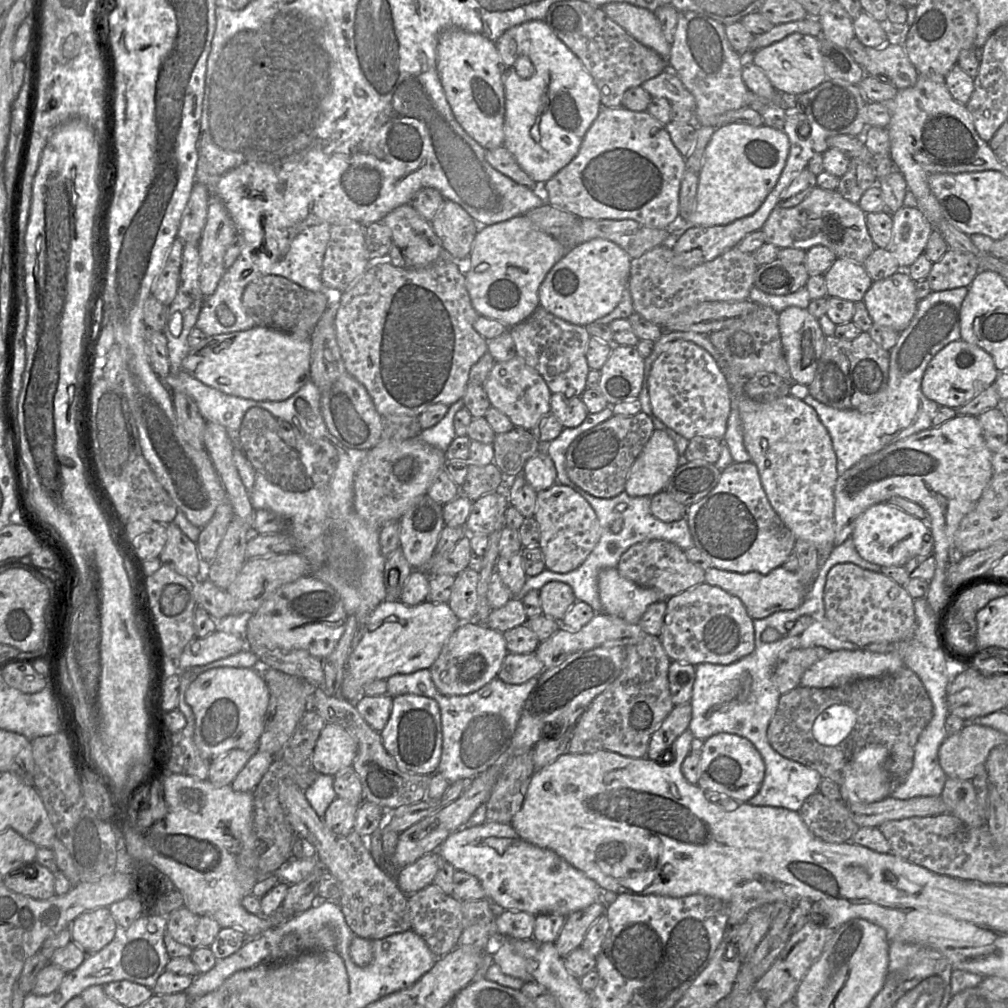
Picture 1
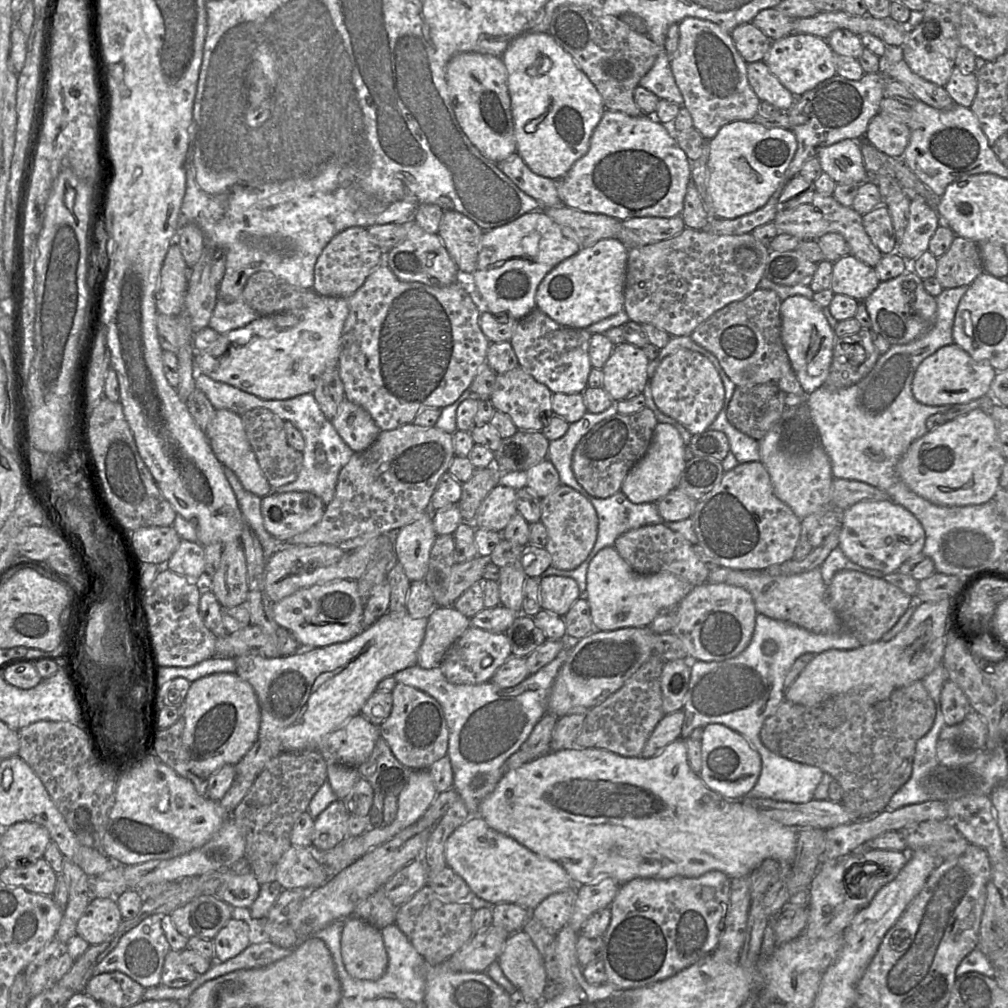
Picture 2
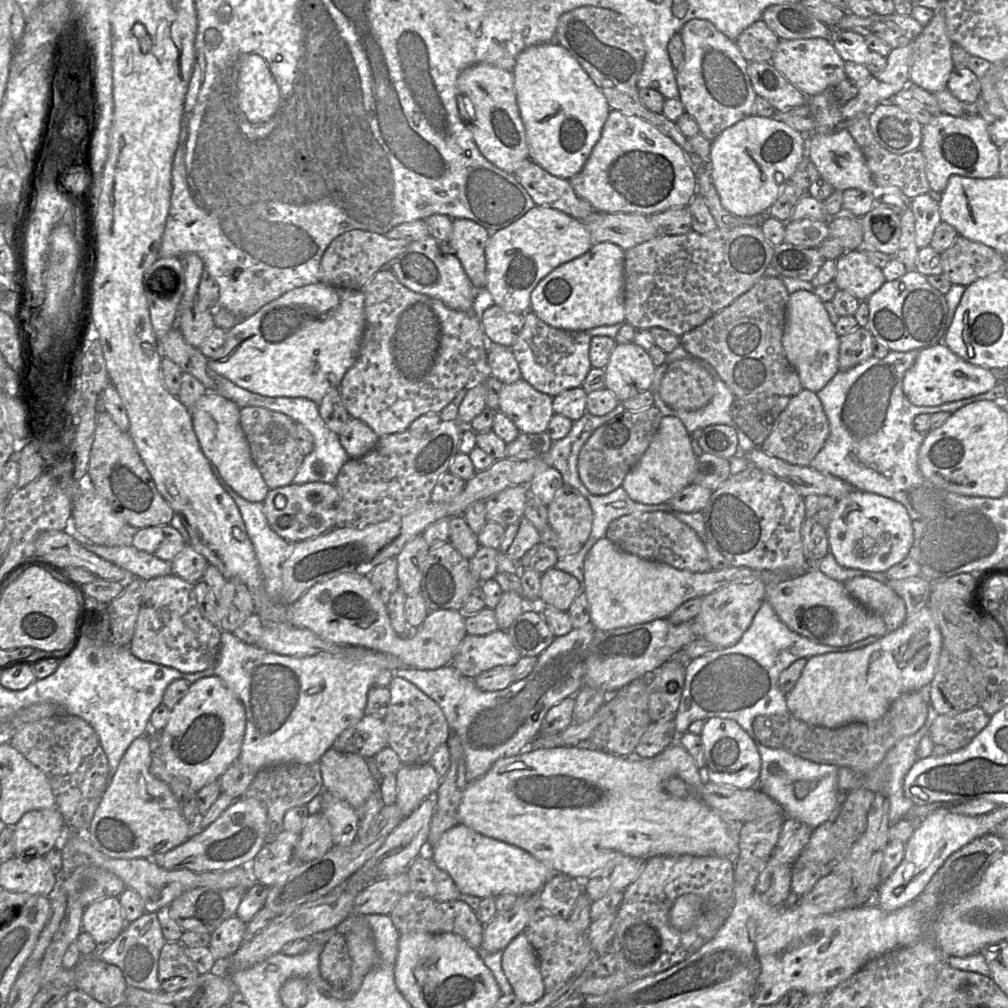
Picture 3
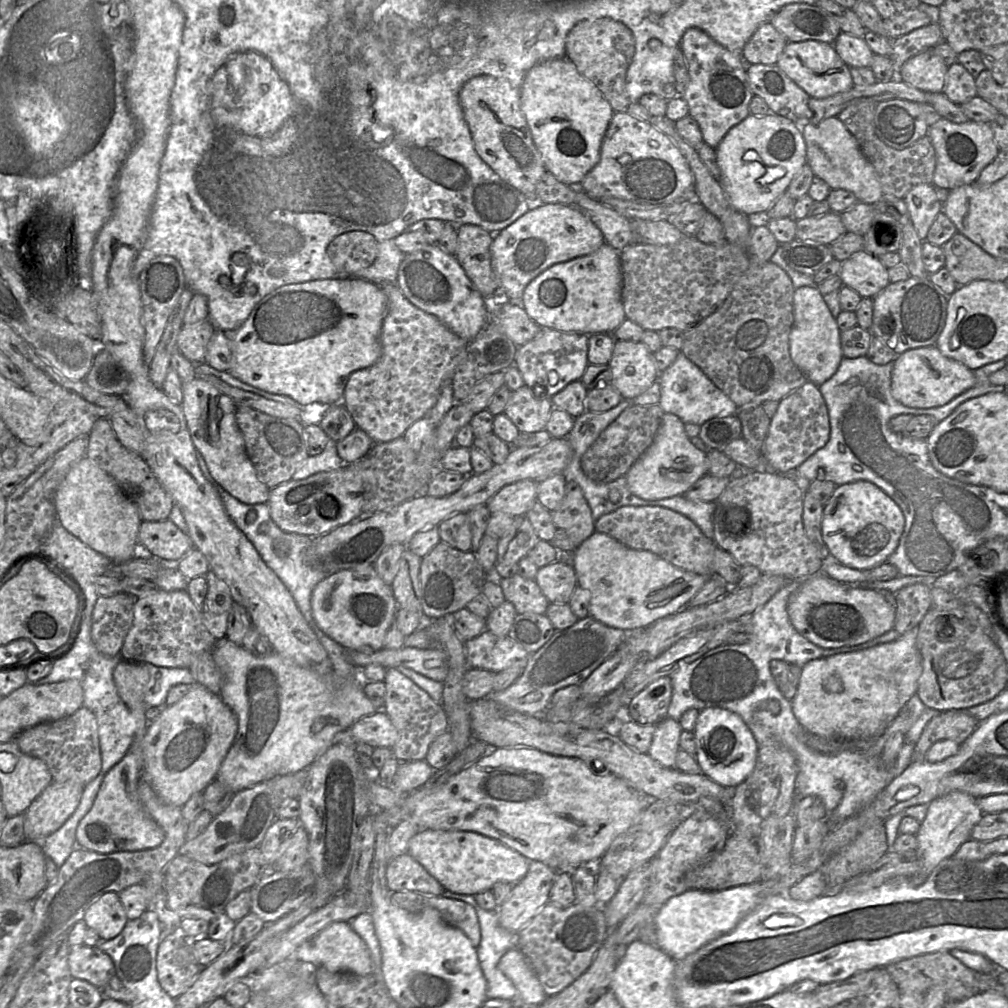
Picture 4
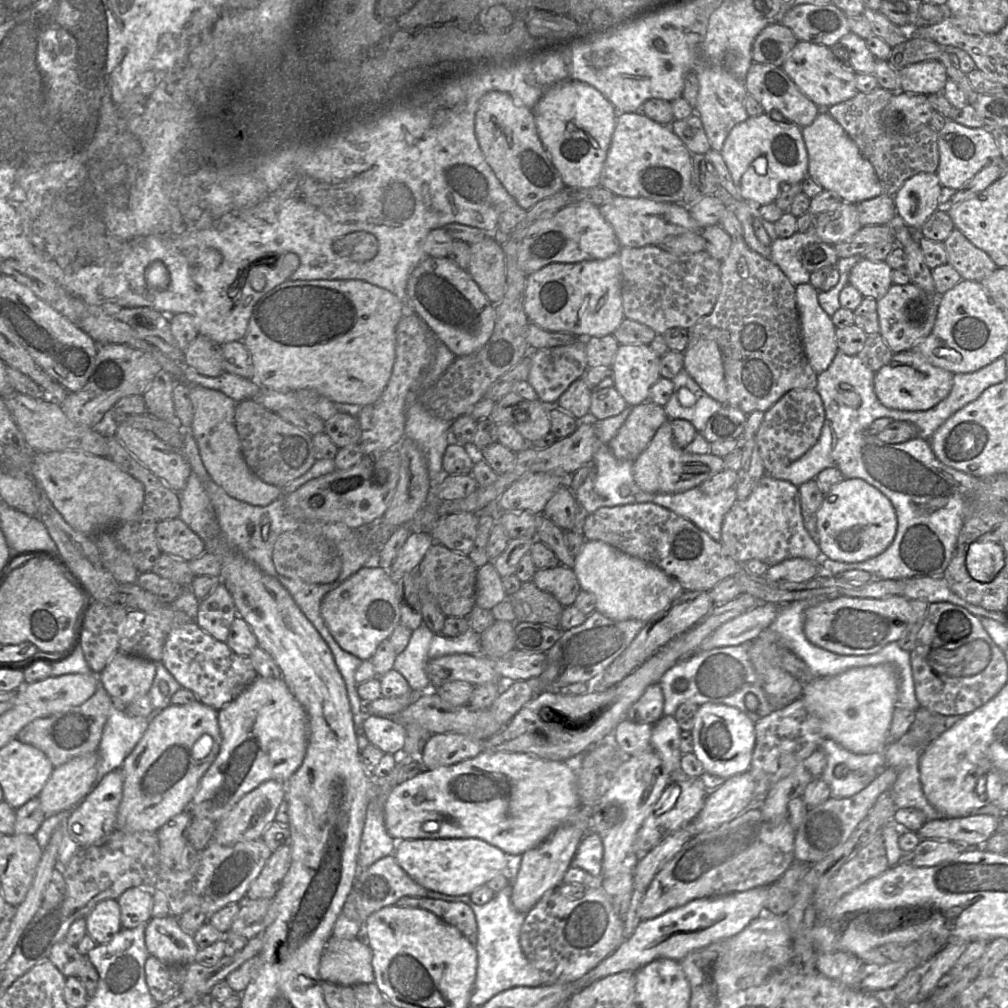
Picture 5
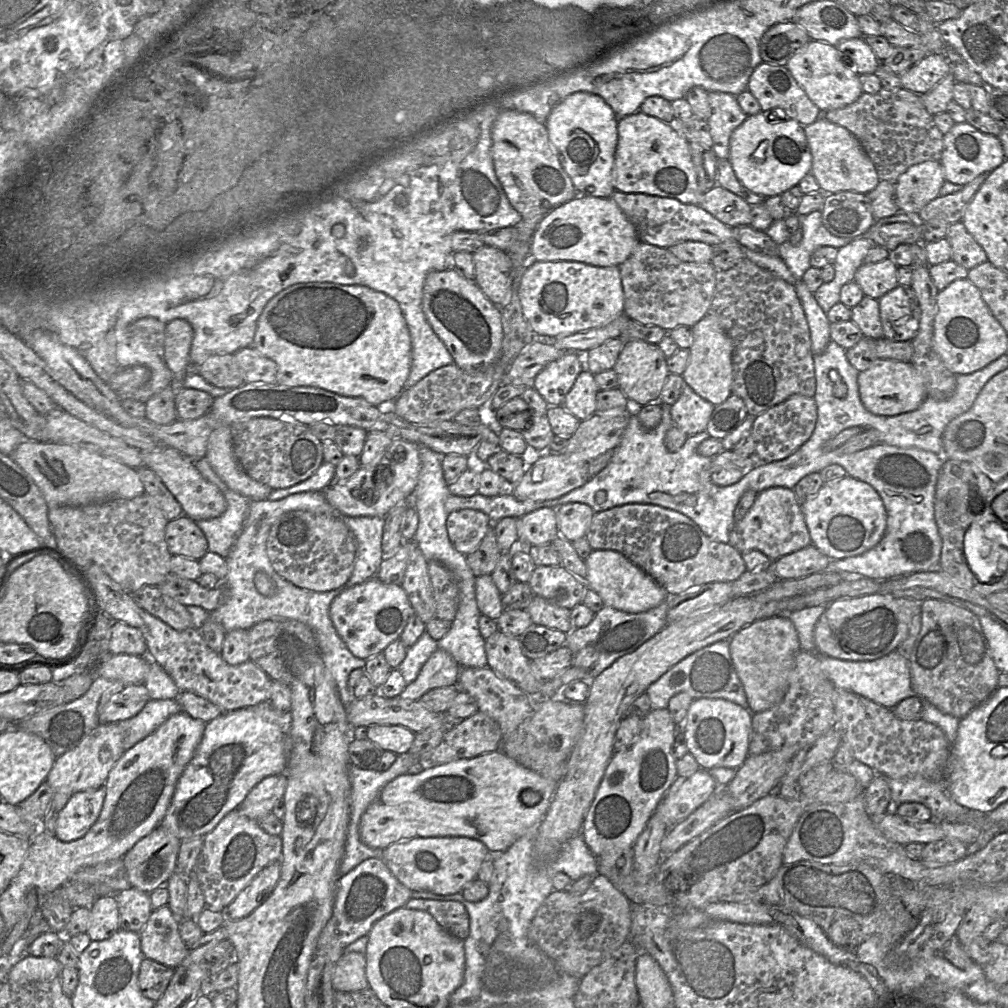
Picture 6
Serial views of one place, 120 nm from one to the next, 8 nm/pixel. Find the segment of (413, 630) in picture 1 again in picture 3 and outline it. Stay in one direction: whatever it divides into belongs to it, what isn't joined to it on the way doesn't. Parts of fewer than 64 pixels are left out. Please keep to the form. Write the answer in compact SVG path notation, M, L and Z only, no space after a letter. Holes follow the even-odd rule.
M222 631L220 649L214 675L243 703L246 712L246 730L238 762L256 773L279 763L311 764L332 748L336 738L365 716L367 696L381 669L362 658L375 653L359 646L348 646L337 655L319 654L307 657L292 657L268 652L256 645L249 645L231 632Z

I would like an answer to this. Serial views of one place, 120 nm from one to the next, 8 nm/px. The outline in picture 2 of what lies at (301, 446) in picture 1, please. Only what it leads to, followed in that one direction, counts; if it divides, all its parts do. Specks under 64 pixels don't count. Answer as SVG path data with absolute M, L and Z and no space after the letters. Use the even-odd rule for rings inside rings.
M306 393L286 400L265 400L265 405L283 421L291 422L302 434L305 447L303 464L298 478L289 484L272 489L273 493L308 492L319 497L327 506L333 499L338 476L355 454L341 439L332 422L324 416L313 393Z

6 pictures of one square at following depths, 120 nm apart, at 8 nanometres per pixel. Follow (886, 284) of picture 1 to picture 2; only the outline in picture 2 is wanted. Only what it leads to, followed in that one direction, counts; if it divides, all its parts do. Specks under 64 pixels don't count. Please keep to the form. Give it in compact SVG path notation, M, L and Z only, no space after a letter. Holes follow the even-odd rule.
M910 264L908 270L901 275L890 280L881 281L874 292L864 302L871 318L871 329L881 334L892 345L903 345L914 341L925 334L936 321L936 297L927 292L924 287L924 279L911 270Z

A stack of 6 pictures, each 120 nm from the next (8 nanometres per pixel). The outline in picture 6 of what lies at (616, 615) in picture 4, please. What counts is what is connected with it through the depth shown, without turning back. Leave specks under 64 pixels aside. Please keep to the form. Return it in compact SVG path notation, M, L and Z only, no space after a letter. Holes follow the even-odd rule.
M592 550L585 564L585 584L602 598L605 606L636 614L657 607L669 597L653 578L617 551Z

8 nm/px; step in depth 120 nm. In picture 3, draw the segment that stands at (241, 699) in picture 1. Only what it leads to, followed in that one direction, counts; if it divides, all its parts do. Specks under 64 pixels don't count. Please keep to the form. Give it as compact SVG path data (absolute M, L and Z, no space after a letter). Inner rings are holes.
M213 675L192 683L186 695L171 709L167 725L160 734L161 759L167 770L189 784L194 792L218 780L223 772L237 761L246 730L246 712L243 703Z

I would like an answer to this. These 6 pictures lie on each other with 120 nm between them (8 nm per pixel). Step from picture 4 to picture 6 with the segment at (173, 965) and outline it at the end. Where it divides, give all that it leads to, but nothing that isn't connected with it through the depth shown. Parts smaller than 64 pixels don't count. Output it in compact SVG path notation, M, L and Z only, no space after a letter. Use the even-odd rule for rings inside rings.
M145 957L138 975L141 993L155 1002L158 1001L167 989L174 973L174 968Z

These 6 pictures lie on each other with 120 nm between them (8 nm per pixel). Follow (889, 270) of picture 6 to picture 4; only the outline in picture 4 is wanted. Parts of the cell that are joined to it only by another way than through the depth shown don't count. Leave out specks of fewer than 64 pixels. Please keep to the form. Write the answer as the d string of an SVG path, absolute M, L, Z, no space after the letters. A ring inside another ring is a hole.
M860 250L841 262L838 275L843 285L862 297L874 298L890 283L888 270L878 257Z

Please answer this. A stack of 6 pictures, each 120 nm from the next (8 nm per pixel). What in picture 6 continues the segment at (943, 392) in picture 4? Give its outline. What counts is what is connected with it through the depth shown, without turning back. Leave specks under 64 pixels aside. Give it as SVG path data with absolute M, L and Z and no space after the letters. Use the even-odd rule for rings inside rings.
M878 359L868 369L859 372L859 395L864 407L875 415L894 416L917 409L928 397L924 380L910 362L900 362L893 359Z

